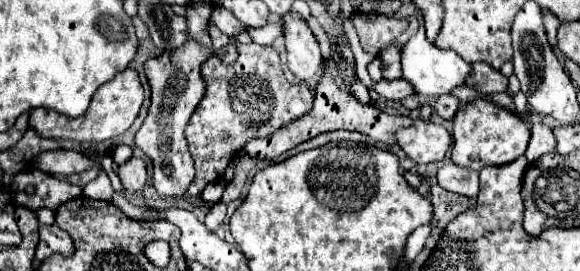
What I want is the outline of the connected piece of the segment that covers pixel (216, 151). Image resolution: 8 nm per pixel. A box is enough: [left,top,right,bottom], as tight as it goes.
[186,43,312,197]

